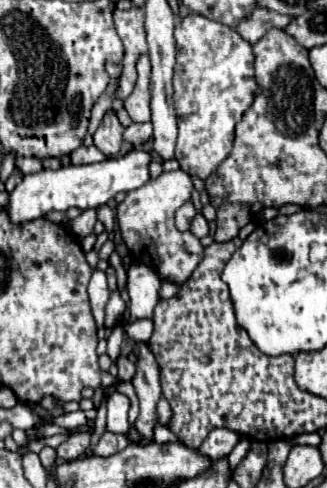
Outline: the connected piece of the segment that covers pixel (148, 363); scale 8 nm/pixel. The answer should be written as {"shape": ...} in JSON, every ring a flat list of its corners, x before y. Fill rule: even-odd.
{"shape":[[134,345,134,351,138,353,138,363,136,363,138,371,132,379,132,385,140,401,140,415,136,419,136,429,148,441,153,438,154,427,158,425,156,405,162,397,160,371,148,345]]}

